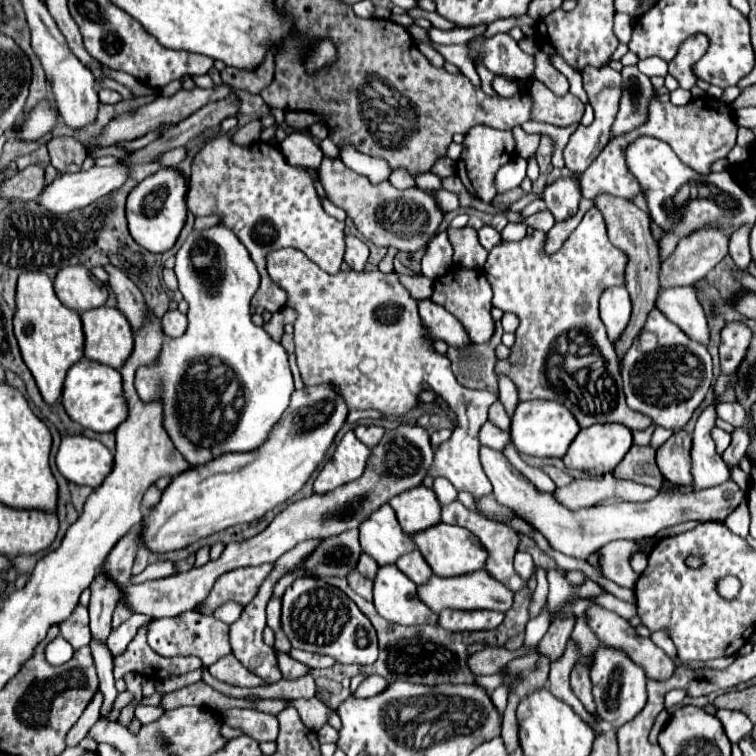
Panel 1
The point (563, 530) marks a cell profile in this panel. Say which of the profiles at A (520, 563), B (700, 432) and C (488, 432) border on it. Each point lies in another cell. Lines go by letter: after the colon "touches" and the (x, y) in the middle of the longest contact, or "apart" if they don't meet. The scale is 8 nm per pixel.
A: apart
B: touches (710, 487)
C: touches (491, 448)

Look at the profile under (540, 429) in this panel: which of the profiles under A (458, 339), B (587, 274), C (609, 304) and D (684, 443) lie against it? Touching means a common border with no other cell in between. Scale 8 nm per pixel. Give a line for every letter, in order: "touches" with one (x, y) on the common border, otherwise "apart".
A: apart
B: touches (557, 401)
C: apart
D: apart

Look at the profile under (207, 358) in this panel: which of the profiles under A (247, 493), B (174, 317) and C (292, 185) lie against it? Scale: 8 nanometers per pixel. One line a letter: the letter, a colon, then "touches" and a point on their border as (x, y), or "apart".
A: touches (252, 449)
B: touches (185, 330)
C: touches (249, 255)

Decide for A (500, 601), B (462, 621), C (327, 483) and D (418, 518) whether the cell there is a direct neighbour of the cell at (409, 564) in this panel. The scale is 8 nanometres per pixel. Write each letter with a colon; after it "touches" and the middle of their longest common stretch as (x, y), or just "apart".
A: touches (426, 581)
B: apart
C: apart
D: apart

